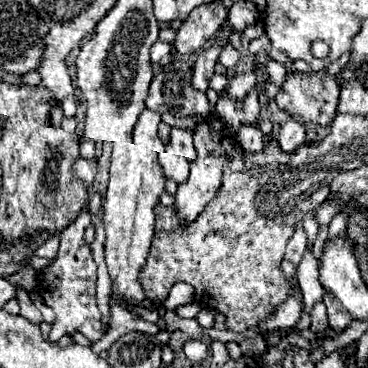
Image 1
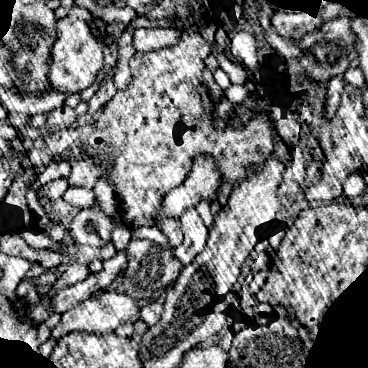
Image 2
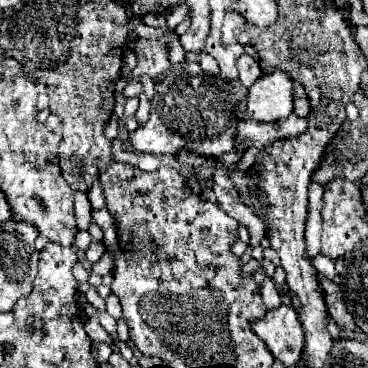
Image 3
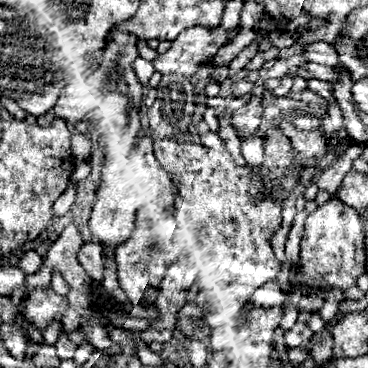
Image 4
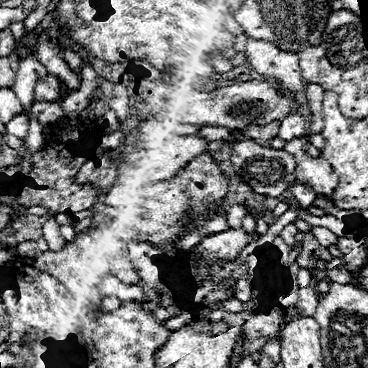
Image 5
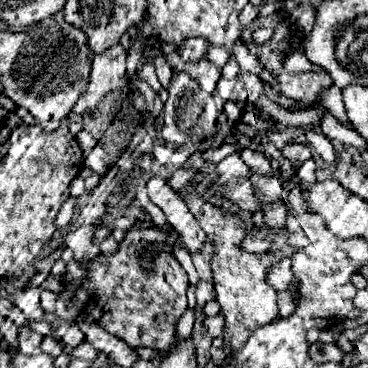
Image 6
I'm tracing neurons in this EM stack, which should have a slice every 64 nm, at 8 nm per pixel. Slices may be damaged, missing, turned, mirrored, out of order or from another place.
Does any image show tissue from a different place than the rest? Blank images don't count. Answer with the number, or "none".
3

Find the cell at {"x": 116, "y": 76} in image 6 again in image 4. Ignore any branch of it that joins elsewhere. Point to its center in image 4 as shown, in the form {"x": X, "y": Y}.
{"x": 75, "y": 102}

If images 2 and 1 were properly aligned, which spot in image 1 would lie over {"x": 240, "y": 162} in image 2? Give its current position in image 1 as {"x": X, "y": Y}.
{"x": 153, "y": 252}

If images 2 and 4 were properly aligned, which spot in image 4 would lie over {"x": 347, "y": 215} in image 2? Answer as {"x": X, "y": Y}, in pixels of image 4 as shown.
{"x": 14, "y": 226}

